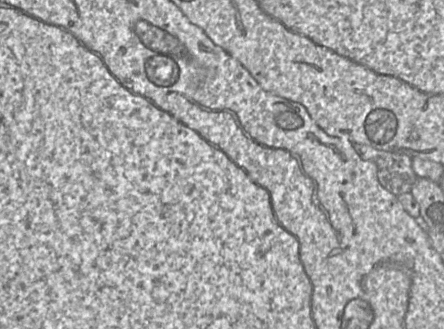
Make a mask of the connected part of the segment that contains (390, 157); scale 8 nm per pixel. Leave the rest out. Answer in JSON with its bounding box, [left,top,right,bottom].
[352,143,418,196]

